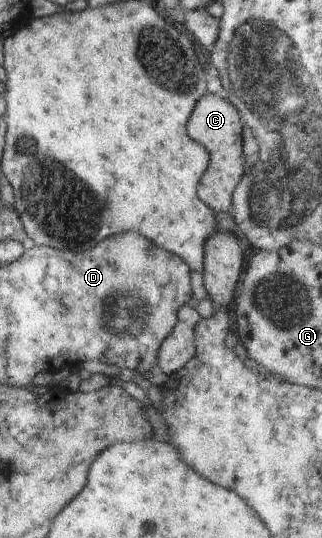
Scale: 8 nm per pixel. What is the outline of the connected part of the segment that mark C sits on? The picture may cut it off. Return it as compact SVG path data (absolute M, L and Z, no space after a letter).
M211 93L203 94L199 103L195 105L191 117L189 117L189 123L187 123L189 137L193 141L201 143L211 155L211 165L197 187L197 195L215 213L219 211L225 213L231 209L232 193L245 171L242 127L241 114L235 105L228 98L222 98L218 94Z

